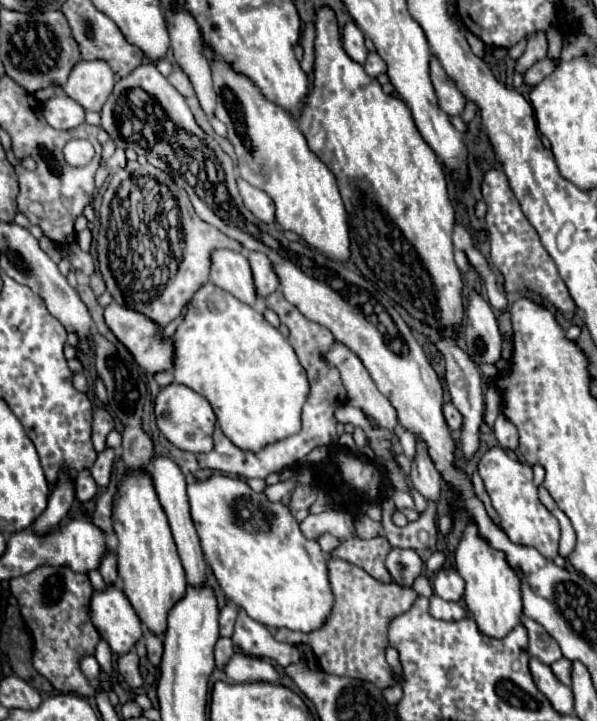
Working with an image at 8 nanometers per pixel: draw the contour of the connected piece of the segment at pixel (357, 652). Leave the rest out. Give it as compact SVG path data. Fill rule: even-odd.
M329 559L329 583L333 589L333 609L323 627L311 633L299 633L291 629L277 629L275 639L291 645L309 645L317 659L317 665L331 675L351 677L369 681L379 689L393 685L391 667L385 661L387 649L387 625L393 617L405 613L413 605L413 595L417 595L411 587L399 587L395 583L381 583L365 573L361 567L351 565L343 559Z

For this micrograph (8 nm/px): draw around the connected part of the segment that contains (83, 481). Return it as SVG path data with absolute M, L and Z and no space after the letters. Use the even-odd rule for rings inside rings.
M83 469L79 475L77 475L77 481L75 481L75 495L79 501L89 501L91 497L95 497L97 493L97 483L95 479L91 477L91 471L89 469Z

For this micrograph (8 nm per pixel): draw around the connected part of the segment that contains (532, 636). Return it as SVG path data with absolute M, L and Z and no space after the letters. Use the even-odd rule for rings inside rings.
M521 615L521 625L529 633L529 651L531 651L531 655L535 655L545 665L551 665L551 663L555 663L563 657L557 641L537 621L529 619L527 615Z

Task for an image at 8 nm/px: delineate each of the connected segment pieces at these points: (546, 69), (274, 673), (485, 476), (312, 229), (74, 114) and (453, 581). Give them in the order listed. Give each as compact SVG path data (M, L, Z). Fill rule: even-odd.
M545 57L541 61L537 61L527 73L525 73L525 83L527 85L537 85L541 79L545 79L547 75L551 75L557 67L559 59L553 59L553 57Z
M235 653L233 659L227 663L225 675L235 683L277 683L283 677L271 661L247 657L241 653Z
M493 447L481 457L477 471L485 483L485 489L493 501L493 507L501 519L501 529L507 533L507 537L517 545L533 547L543 557L553 559L557 555L559 523L539 501L537 487L533 483L531 465L509 457L507 451L503 451L501 447Z
M215 59L211 73L217 93L215 115L227 125L227 139L235 147L239 175L273 199L277 223L285 231L297 233L305 245L321 251L325 257L347 263L351 257L347 211L335 177L309 149L293 117L283 107L267 101L247 77L235 73L225 61Z
M57 95L43 105L43 115L47 123L55 129L73 129L85 121L85 111L79 103L67 95Z
M439 569L433 579L433 593L445 601L459 601L465 583L455 569Z

